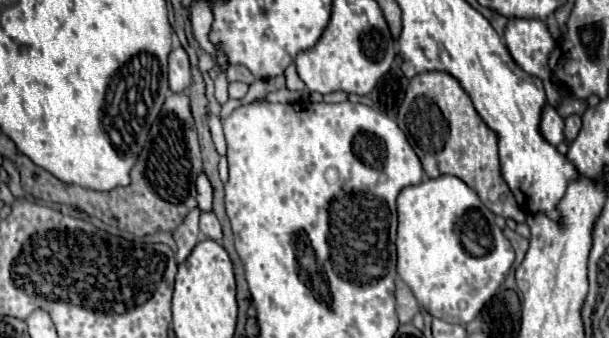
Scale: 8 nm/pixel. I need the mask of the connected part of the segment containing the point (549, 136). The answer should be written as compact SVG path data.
M550 105L544 107L540 129L542 129L546 141L550 141L552 145L560 145L564 141L564 119Z

